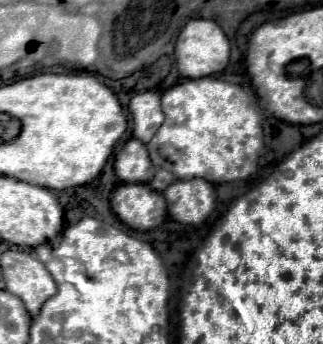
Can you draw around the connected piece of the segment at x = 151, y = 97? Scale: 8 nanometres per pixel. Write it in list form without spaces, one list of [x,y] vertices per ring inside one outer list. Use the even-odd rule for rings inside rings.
[[[155,91],[137,93],[129,103],[129,111],[133,117],[133,135],[143,143],[149,143],[157,129],[163,125],[159,93]]]

